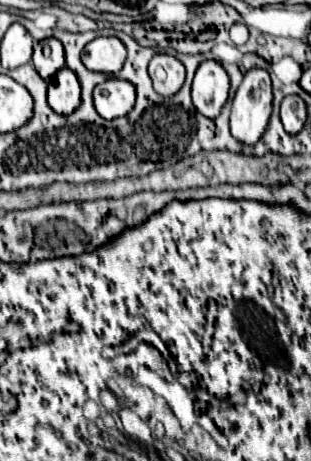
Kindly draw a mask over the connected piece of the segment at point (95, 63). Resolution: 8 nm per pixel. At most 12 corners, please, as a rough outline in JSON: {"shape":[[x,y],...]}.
{"shape":[[99,36],[81,52],[89,70],[109,76],[123,68],[127,48]]}

